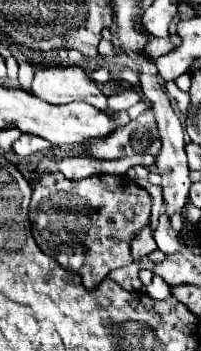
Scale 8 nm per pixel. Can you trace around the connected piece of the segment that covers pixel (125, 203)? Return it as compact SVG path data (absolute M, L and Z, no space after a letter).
M40 173L34 185L34 197L30 203L30 223L32 235L38 247L58 259L62 269L74 271L82 277L86 289L94 289L102 279L116 267L132 263L130 241L138 229L146 227L150 221L150 195L138 187L128 175L92 175L86 179L70 181L62 173Z

